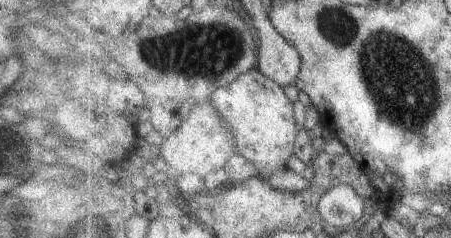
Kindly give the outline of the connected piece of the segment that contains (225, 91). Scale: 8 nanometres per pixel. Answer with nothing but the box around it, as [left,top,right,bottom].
[209,68,298,179]

